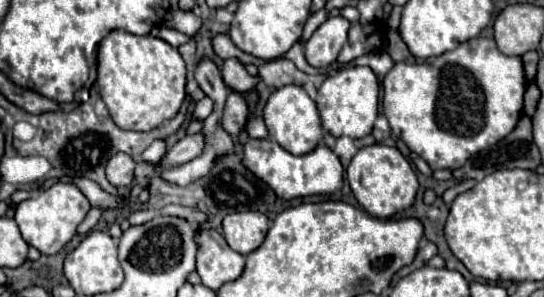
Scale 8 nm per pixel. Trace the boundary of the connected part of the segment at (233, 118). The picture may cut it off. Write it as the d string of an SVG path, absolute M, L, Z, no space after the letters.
M230 92L226 106L224 106L224 116L222 116L222 126L228 134L236 136L248 122L248 104L242 94Z

